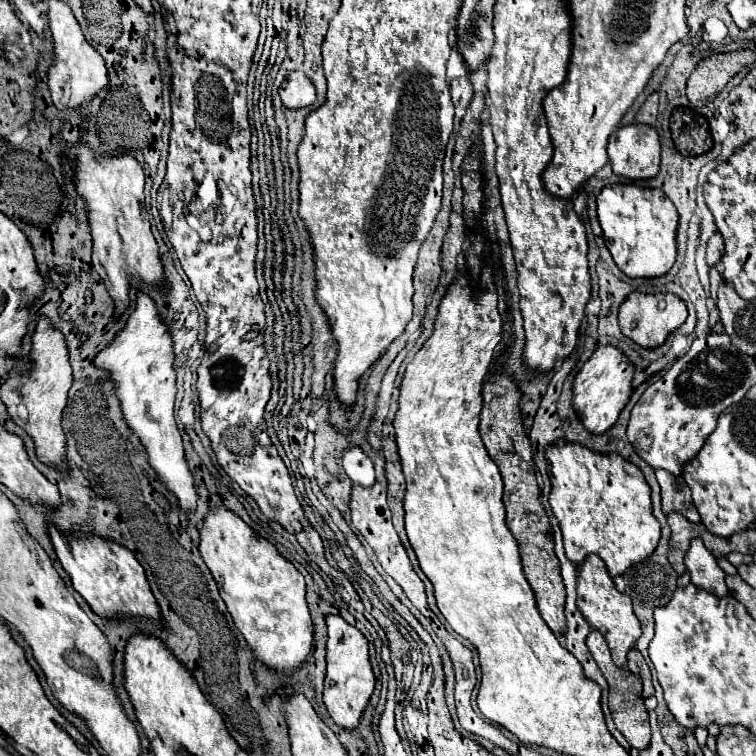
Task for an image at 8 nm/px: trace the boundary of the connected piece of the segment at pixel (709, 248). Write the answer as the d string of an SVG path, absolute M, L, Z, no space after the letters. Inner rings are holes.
M716 232L716 234L708 240L708 244L706 244L706 262L708 262L710 266L716 266L716 264L718 264L720 256L722 256L722 248L724 248L724 240L722 240L722 236Z

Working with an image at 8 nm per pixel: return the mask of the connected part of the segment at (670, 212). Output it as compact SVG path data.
M610 184L598 194L598 220L604 242L618 264L630 278L664 276L676 260L678 212L660 188L642 188L636 184Z

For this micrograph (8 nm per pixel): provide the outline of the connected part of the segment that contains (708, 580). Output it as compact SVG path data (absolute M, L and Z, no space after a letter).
M694 538L690 542L690 548L686 552L686 568L690 572L692 584L700 586L702 590L708 590L716 596L726 596L726 574L718 566L716 558L706 550L702 538Z

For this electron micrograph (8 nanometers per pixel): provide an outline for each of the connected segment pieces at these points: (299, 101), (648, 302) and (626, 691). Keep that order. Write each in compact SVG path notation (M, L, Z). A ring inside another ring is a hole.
M302 70L292 72L278 92L284 108L306 108L316 100L314 84Z
M632 292L620 306L620 330L632 338L636 344L644 348L654 348L664 344L664 340L686 322L686 304L674 296L674 294L642 294L642 292ZM632 322L638 322L636 328L632 328Z
M594 628L590 630L586 644L588 644L588 650L590 650L592 658L596 660L598 668L602 670L608 686L610 686L608 706L610 706L616 728L624 734L624 738L630 742L632 748L640 748L640 750L646 748L650 744L650 724L648 724L648 712L646 712L644 702L642 702L642 682L640 682L640 678L636 674L632 674L630 670L626 670L626 668L618 668L612 662L612 656L610 656L608 644L604 642L604 636L600 632L596 632Z

